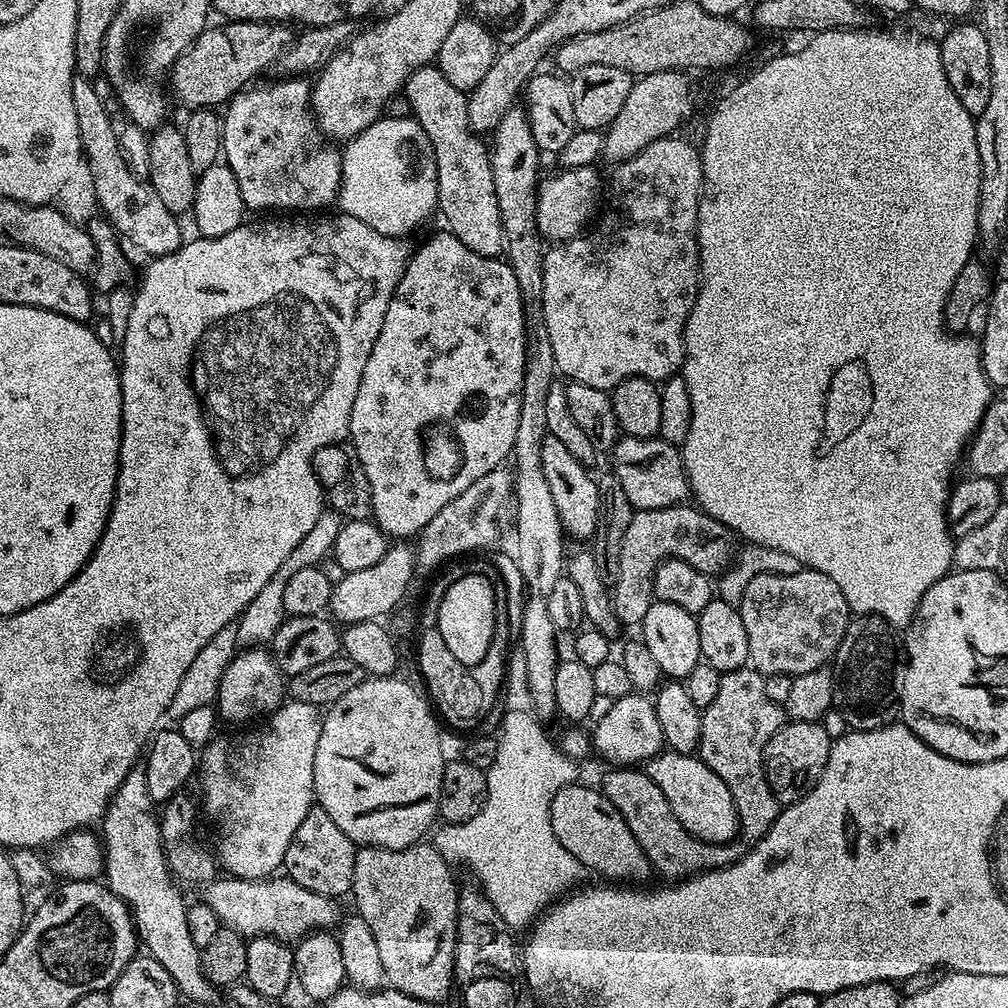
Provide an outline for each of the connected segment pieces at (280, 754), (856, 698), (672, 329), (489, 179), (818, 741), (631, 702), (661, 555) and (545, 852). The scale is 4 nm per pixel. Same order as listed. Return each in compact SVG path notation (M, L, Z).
M289 699L287 702L281 704L280 708L277 712L272 713L271 716L267 717L259 726L261 728L256 728L253 730L252 733L249 734L248 740L236 740L231 744L228 740L223 740L223 738L217 738L211 740L209 742L207 748L203 749L202 752L202 763L199 765L198 768L198 781L200 780L200 784L204 787L204 804L202 800L202 808L209 812L210 815L213 816L214 819L220 823L220 852L218 851L218 860L219 863L228 870L227 875L229 877L235 878L237 880L262 880L273 875L272 872L275 868L279 869L284 862L284 855L286 854L286 846L290 846L290 838L294 838L294 830L298 830L298 826L302 826L302 818L306 818L306 814L310 809L314 806L314 750L318 746L318 737L322 734L322 722L324 721L324 717L322 715L321 709L314 705L307 705L306 702L300 702L298 700Z
M856 614L848 621L848 629L845 631L845 636L841 640L841 644L836 650L834 663L831 665L830 671L832 673L832 681L834 682L834 698L832 699L832 706L839 710L842 718L846 718L849 729L853 732L865 732L866 730L878 730L884 728L888 724L893 723L898 716L898 668L896 672L896 648L898 652L898 636L894 633L893 625L889 624L880 616L869 616L867 614Z
M675 135L664 136L650 142L646 150L638 150L638 154L629 160L619 161L620 212L624 216L614 217L612 225L601 236L581 234L574 240L553 243L545 251L542 310L546 318L546 331L550 334L550 346L554 346L557 373L561 377L569 376L567 379L573 384L594 386L594 390L611 393L612 389L631 376L663 382L677 375L684 367L684 327L700 289L700 248L696 244L696 221L700 215L700 193L704 190L704 167L697 145L676 139Z
M435 63L410 74L402 89L402 96L412 107L411 115L420 123L434 150L438 170L436 203L439 215L444 215L447 231L458 237L474 254L505 255L502 218L498 210L498 194L494 194L492 157L487 143L472 131L468 98L458 86L452 85Z
M784 722L765 746L764 770L769 788L781 806L798 802L822 778L832 740L819 722Z
M633 694L621 700L611 701L600 716L596 729L591 729L590 744L612 766L640 766L659 754L665 747L662 726L658 726L655 703L644 694Z
M688 502L669 508L633 511L630 526L626 526L626 534L622 534L618 578L610 588L612 605L621 625L643 625L646 610L654 603L652 579L662 561L681 560L704 576L716 578L734 559L732 540L734 533L722 526L722 522Z
M508 708L505 713L504 729L498 733L497 757L487 769L488 793L482 810L461 824L437 827L434 847L449 865L461 864L469 868L508 927L519 930L527 929L549 905L561 899L573 887L571 884L580 875L585 875L586 869L566 846L562 846L562 842L558 842L558 838L554 838L554 826L550 826L550 802L554 802L554 794L558 794L562 786L577 783L577 761L565 756L557 743L548 737L547 730L540 725L543 724L541 717L535 711Z

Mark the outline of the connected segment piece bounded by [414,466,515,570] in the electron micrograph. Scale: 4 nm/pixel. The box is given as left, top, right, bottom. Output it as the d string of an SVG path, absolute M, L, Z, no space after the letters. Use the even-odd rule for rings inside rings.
M501 466L489 474L484 474L458 498L452 499L438 510L438 514L426 524L416 538L418 546L415 545L414 551L419 569L421 567L430 570L446 561L449 563L468 553L478 552L478 549L494 543L499 538L504 520L507 514L509 517L515 499L515 475L511 469L506 469L507 467Z

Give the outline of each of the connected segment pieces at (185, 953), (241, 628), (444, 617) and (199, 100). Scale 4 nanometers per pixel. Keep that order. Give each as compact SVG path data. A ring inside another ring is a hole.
M137 766L130 770L130 774L126 774L126 778L122 782L122 786L118 786L118 790L112 795L112 800L108 803L108 810L104 815L102 821L102 843L104 845L104 871L103 875L106 877L106 883L108 889L114 894L118 894L118 898L122 898L124 903L129 906L132 911L132 917L136 924L136 931L141 943L147 948L147 953L155 958L156 961L160 961L162 966L166 968L166 972L170 974L175 980L177 991L181 994L187 994L190 998L196 998L202 1002L208 1002L211 1000L214 993L216 993L215 987L211 984L207 977L205 977L202 969L202 950L194 945L194 940L190 935L190 926L187 925L186 914L188 913L187 901L184 900L184 896L180 893L181 885L174 879L172 871L168 868L168 857L164 854L164 839L160 833L160 816L158 815L158 804L150 798L150 789L146 786L146 774L143 767Z
M329 506L325 507L322 514L318 514L318 522L314 522L312 529L306 533L306 538L302 538L302 542L298 542L298 546L294 546L294 550L290 550L290 558L286 558L286 562L282 562L282 566L278 566L274 578L270 578L270 582L266 586L262 586L262 590L258 590L258 595L251 600L250 606L246 606L246 610L236 621L234 625L236 643L241 649L264 646L272 641L278 628L286 619L282 602L282 593L286 591L286 582L290 582L290 578L294 578L294 574L298 574L298 570L319 565L320 559L327 552L329 555L335 549L341 523L341 515Z
M478 573L458 578L446 590L434 619L434 627L442 634L446 650L450 650L458 662L466 665L482 662L482 658L486 658L486 650L490 650L496 625L496 590L493 581L487 575Z
M233 20L224 22L221 28L212 27L205 27L200 37L173 62L170 69L171 95L175 99L177 96L188 110L227 105L237 92L247 89L257 79L255 76L259 72L266 71L271 64L273 67L294 39L293 29L284 22Z

